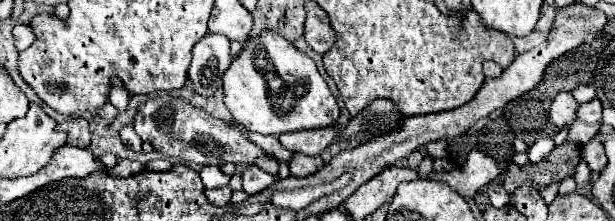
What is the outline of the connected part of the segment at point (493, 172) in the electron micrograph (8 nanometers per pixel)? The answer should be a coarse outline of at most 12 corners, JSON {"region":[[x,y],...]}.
{"region":[[474,150],[462,168],[432,172],[472,198],[500,170],[494,158]]}

